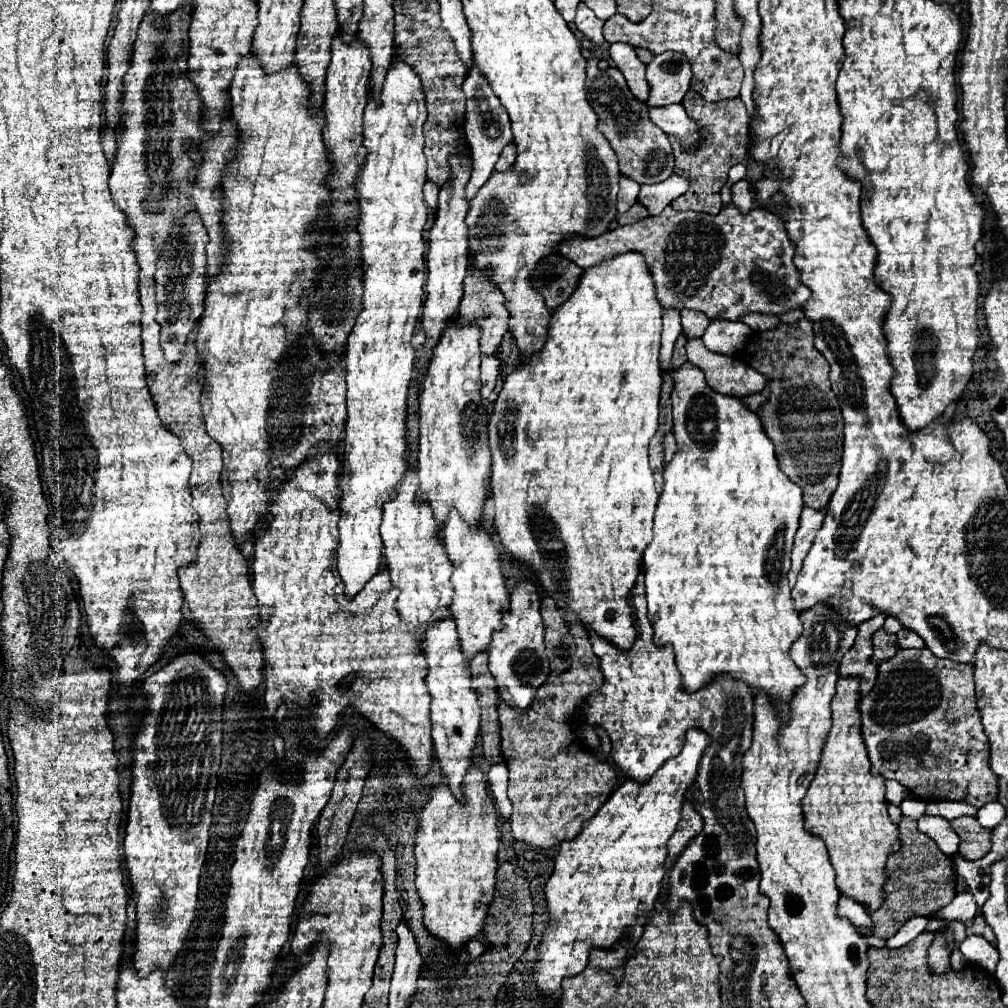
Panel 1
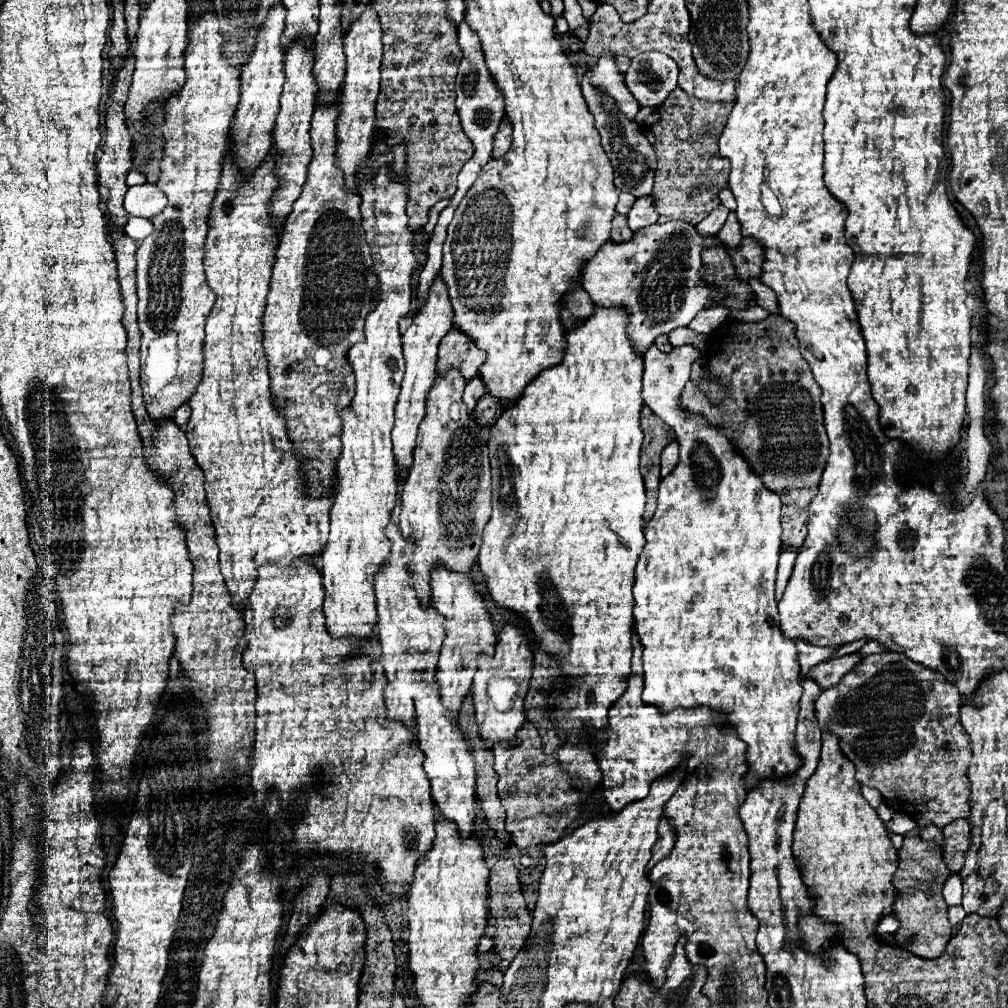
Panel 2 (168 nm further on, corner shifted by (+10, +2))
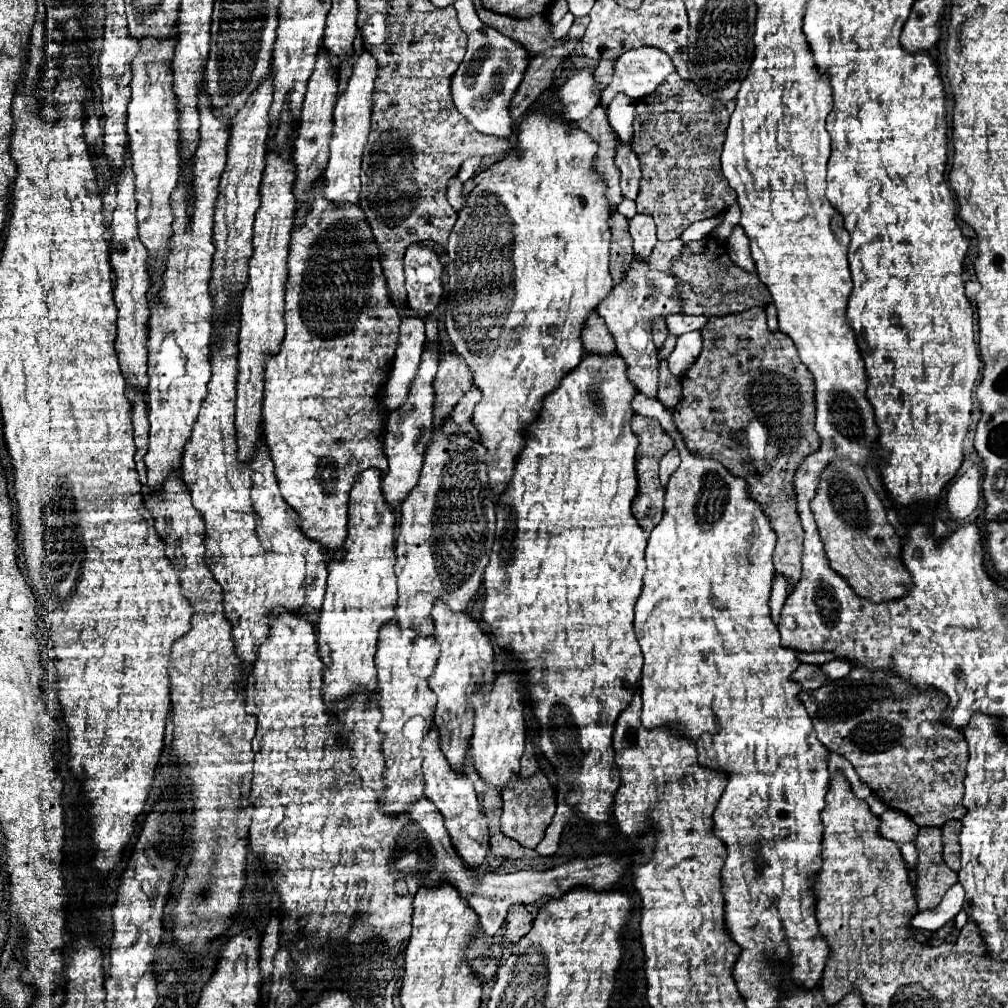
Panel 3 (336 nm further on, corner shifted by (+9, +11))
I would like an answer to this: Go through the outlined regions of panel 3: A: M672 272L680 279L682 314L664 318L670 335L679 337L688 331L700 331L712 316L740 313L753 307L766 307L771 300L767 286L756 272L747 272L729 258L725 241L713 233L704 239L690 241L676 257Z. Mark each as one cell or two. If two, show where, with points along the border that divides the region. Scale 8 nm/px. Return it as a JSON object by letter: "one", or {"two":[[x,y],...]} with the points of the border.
{"A":{"two":[[682,314],[702,314],[709,317]]}}

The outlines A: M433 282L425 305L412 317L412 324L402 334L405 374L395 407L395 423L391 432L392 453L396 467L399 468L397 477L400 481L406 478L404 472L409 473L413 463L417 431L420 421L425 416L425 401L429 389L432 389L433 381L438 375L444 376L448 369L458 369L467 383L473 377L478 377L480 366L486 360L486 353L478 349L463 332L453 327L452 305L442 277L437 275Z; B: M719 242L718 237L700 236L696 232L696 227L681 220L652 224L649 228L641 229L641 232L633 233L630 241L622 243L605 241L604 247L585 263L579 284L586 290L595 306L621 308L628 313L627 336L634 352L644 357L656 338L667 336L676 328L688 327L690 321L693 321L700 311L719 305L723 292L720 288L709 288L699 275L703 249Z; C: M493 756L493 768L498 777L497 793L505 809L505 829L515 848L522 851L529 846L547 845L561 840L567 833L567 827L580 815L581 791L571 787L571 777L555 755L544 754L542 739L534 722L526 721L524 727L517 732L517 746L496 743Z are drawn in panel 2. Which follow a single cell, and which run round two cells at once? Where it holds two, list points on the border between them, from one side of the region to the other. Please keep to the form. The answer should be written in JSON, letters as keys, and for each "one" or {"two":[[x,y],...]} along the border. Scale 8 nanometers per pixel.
{"A":{"two":[[453,327],[443,336],[438,344],[435,366],[438,374]]},"B":"one","C":"one"}

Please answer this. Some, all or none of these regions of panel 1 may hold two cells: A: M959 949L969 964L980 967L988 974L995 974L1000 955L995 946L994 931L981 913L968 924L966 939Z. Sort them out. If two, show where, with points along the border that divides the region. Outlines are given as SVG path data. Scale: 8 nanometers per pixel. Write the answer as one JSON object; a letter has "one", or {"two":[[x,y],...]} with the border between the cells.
{"A":{"two":[[968,932],[979,933],[994,944]]}}

